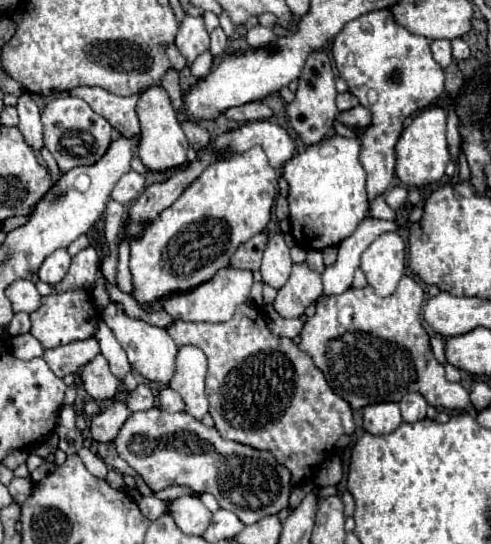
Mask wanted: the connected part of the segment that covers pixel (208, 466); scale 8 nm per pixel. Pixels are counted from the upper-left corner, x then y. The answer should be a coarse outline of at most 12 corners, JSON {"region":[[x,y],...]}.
{"region":[[132,413],[118,455],[152,491],[210,493],[250,525],[290,471],[188,413]]}

